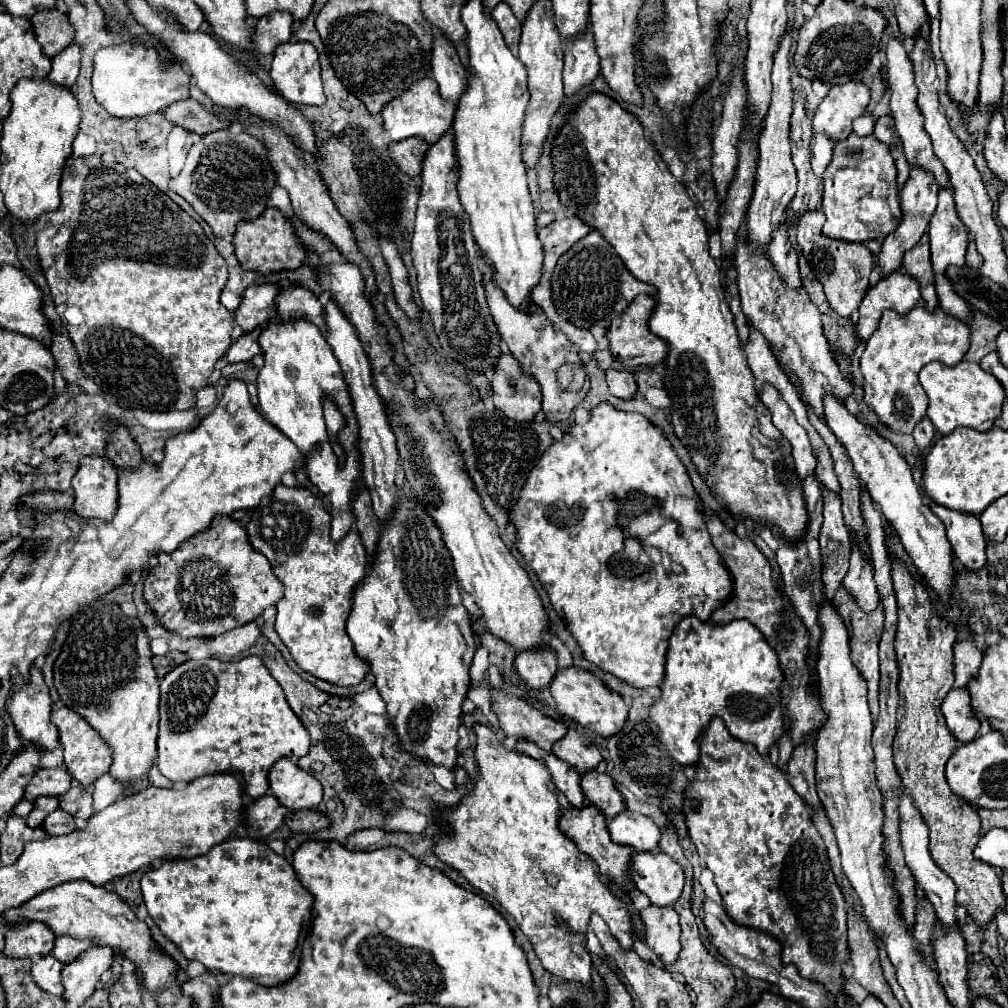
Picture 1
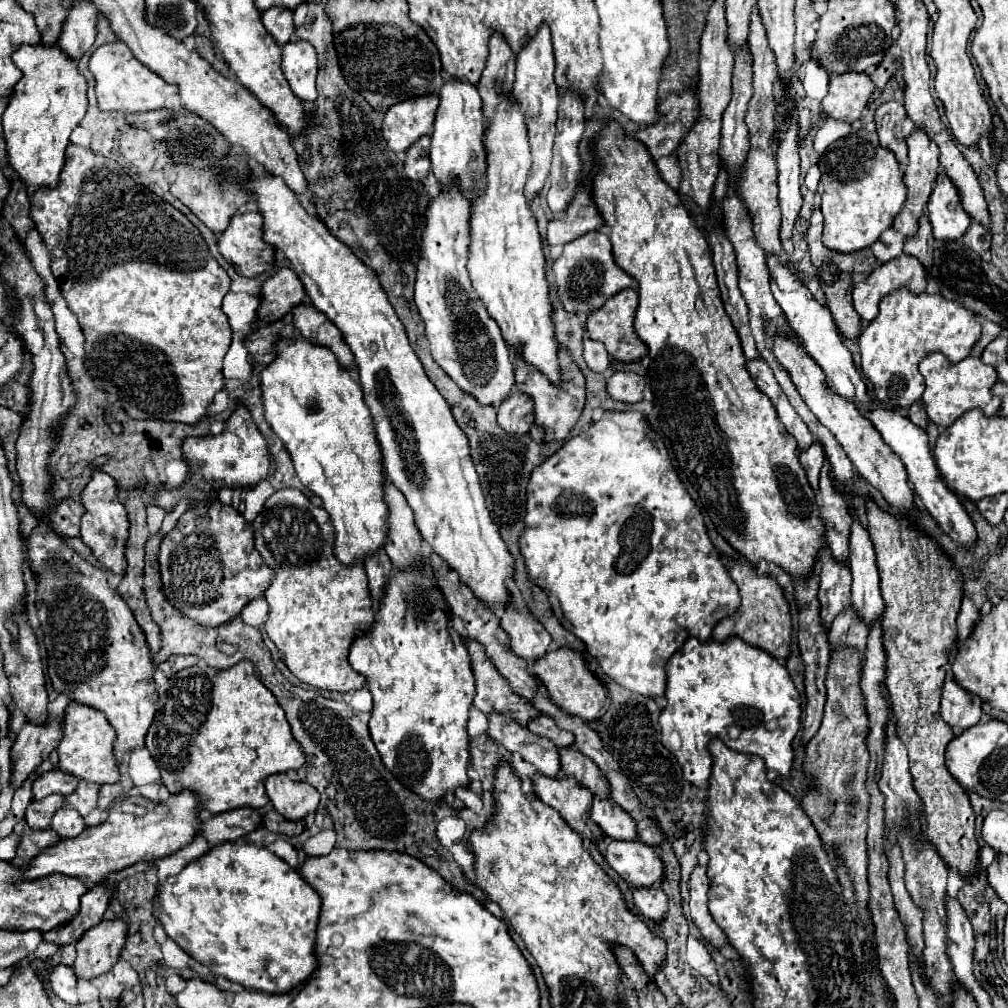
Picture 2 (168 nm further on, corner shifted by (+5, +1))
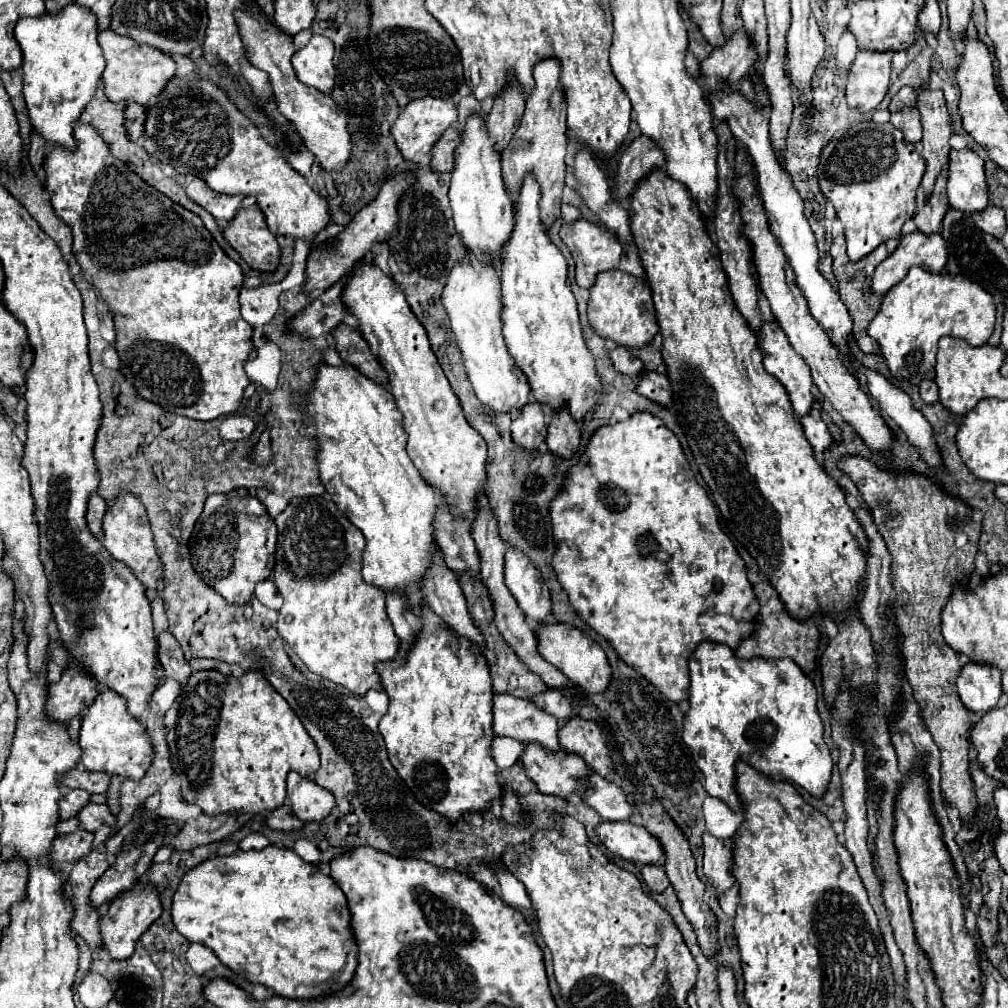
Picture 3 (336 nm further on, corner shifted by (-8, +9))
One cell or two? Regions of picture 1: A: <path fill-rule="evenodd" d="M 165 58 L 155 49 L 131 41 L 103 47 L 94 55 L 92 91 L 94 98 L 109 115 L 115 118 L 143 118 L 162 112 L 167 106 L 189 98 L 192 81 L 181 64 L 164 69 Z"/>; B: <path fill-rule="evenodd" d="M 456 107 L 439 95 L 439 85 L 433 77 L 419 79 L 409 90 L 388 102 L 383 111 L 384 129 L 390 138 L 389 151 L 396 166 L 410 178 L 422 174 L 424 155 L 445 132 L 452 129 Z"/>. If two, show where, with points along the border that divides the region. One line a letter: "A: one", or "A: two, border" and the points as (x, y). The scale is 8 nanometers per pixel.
A: one
B: two, border (392, 143), (405, 137), (419, 135), (430, 144)

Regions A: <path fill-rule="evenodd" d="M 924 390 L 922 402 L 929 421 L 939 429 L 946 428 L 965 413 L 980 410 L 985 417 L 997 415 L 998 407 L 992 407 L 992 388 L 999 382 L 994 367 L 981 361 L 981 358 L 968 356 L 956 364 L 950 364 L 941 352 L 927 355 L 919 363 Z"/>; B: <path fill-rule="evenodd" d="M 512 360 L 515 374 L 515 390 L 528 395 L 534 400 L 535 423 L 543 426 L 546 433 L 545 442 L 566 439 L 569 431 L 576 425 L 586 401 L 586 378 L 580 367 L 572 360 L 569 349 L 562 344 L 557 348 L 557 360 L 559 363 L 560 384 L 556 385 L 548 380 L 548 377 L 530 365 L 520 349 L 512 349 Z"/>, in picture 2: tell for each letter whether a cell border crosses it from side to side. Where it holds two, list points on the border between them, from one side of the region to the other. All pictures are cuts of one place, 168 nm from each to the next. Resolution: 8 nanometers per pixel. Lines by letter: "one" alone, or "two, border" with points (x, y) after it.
A: one
B: one

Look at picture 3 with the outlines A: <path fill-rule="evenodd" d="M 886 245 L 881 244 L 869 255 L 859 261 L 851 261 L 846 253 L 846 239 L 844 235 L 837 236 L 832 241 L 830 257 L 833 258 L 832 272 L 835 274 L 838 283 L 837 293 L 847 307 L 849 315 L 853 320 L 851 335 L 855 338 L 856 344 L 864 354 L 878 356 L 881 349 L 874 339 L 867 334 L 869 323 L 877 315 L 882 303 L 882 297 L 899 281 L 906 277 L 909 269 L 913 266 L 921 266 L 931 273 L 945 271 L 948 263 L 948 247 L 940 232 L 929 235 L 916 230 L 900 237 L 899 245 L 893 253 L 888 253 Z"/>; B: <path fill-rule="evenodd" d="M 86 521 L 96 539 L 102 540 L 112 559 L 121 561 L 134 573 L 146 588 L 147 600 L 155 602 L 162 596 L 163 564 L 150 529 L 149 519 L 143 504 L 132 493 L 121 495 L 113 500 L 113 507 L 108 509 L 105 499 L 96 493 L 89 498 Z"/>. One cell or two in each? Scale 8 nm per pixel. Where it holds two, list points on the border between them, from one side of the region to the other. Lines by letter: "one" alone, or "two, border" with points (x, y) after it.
A: two, border (889, 253), (874, 269), (871, 276), (871, 288), (881, 295)
B: two, border (108, 509), (102, 519), (102, 539)

